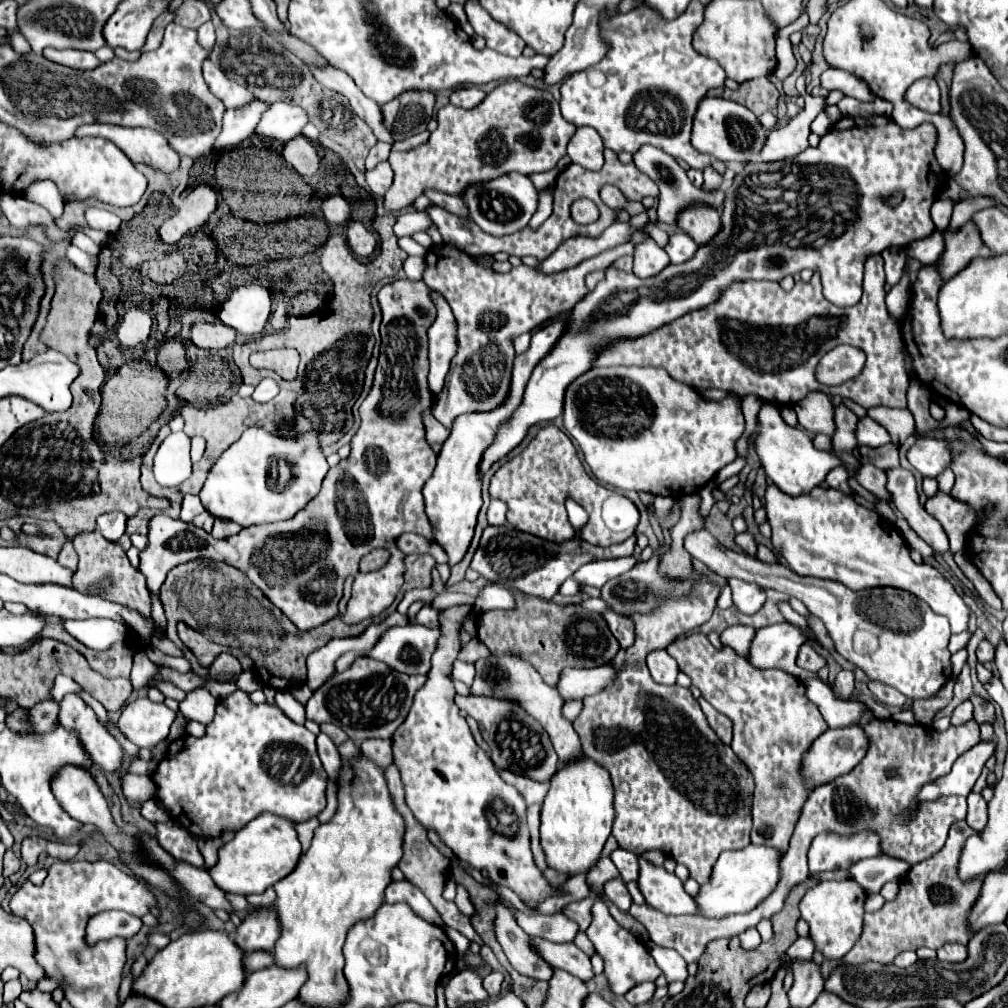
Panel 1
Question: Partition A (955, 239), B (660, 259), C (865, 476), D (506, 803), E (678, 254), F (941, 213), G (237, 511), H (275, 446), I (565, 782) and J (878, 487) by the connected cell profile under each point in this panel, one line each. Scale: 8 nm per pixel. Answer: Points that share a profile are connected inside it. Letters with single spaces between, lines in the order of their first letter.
A
B
C J
D
E
F
G H
I

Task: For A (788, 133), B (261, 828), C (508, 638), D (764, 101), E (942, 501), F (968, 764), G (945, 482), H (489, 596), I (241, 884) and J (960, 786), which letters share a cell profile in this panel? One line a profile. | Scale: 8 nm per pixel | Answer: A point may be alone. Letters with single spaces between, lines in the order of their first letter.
A
B I
C
D
E
F J
G
H

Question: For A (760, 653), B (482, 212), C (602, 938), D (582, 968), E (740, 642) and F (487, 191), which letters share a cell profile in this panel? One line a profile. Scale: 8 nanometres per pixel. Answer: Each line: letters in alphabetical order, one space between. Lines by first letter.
A
B F
C
D
E

